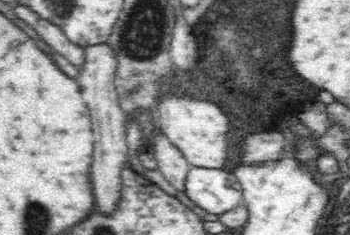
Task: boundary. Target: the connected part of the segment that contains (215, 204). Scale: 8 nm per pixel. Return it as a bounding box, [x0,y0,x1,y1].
[186,169,242,215]

